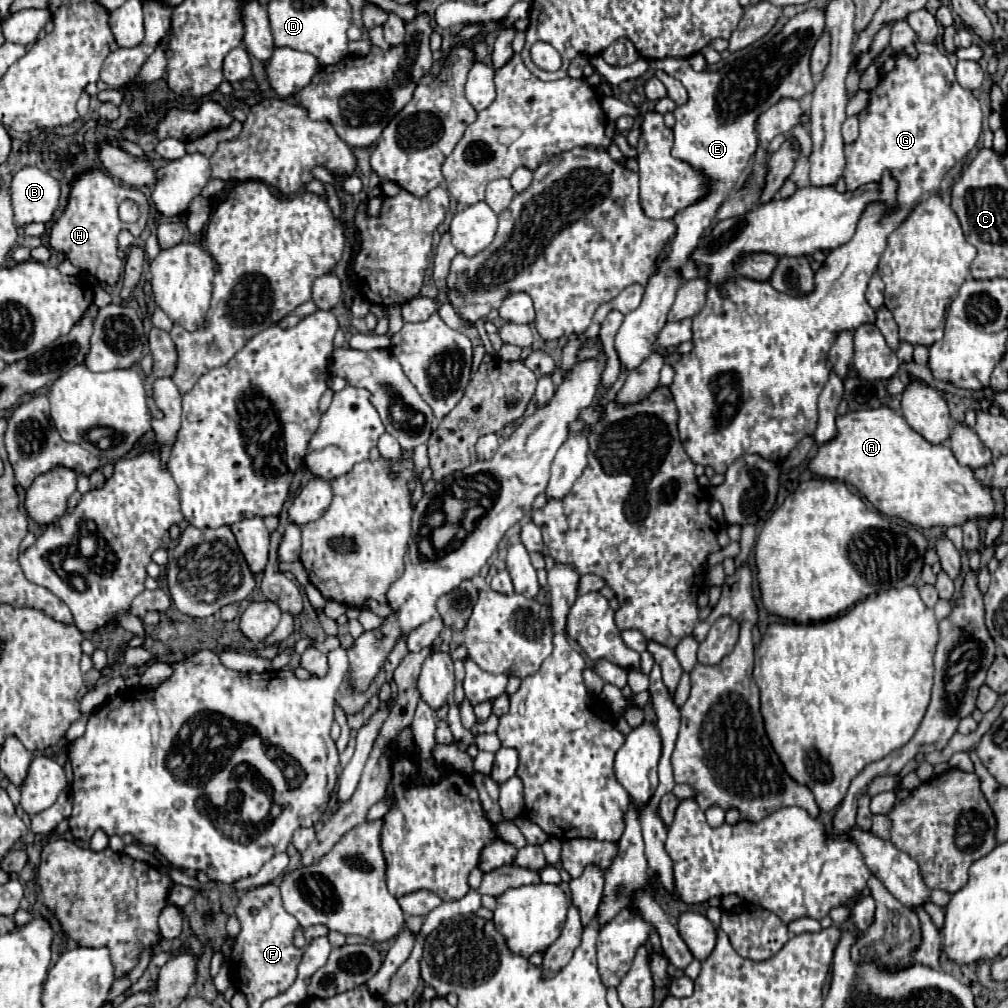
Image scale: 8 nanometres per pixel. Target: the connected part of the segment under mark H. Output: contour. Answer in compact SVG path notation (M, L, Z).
M91 171L81 175L71 187L67 209L51 229L51 249L65 253L67 259L77 269L87 271L89 275L97 277L101 283L115 285L123 271L123 261L117 257L117 233L123 229L123 221L119 219L117 209L119 209L119 203L125 199L133 199L139 205L139 211L141 211L139 219L135 223L125 225L131 231L131 235L139 237L149 217L147 197L133 187L123 187L115 183L109 175L101 171Z

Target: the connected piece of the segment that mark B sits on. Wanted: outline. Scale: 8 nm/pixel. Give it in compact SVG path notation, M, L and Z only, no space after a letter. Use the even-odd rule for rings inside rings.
M23 167L13 175L11 205L15 213L13 221L17 227L51 221L59 207L59 199L59 181L49 173L37 167Z

